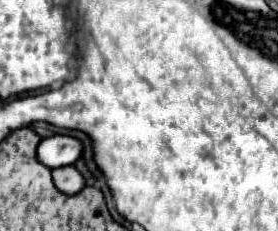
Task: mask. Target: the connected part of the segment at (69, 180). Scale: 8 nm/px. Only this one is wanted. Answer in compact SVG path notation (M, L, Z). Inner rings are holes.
M59 167L59 169L53 169L51 173L57 189L63 193L73 195L85 187L85 177L75 167Z

